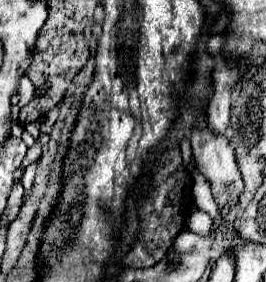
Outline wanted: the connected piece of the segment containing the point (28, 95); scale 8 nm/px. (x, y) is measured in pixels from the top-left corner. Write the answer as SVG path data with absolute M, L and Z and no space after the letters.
M27 75L20 77L18 85L18 94L20 96L18 106L20 108L27 105L32 100L34 91L35 87L33 86Z

